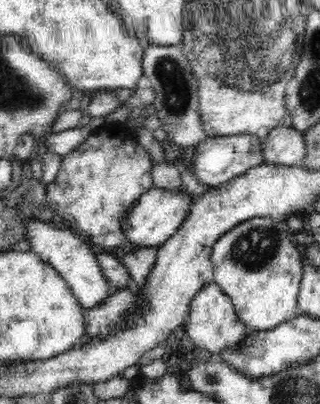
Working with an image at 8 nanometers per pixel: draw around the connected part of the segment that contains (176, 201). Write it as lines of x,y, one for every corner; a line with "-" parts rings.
149,188
134,203
134,206
124,213
120,221
122,235
136,248
158,248
181,225
192,199
193,195
187,192
186,188
181,189
181,191

